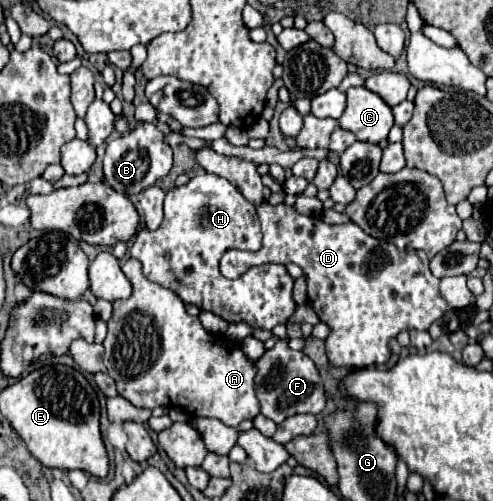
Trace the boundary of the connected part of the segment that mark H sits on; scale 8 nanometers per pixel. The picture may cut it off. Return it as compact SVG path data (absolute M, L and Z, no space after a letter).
M199 173L187 185L175 187L165 197L165 219L157 231L143 227L135 243L131 247L131 257L143 263L143 273L149 281L171 289L181 297L183 303L195 305L203 311L211 311L229 323L247 323L255 329L271 331L279 323L287 323L287 319L295 311L295 301L291 297L293 279L289 277L285 265L259 265L251 267L243 279L225 279L219 271L219 261L229 249L247 249L257 251L261 247L261 227L255 205L249 203L237 187L233 187L227 179L213 173Z

